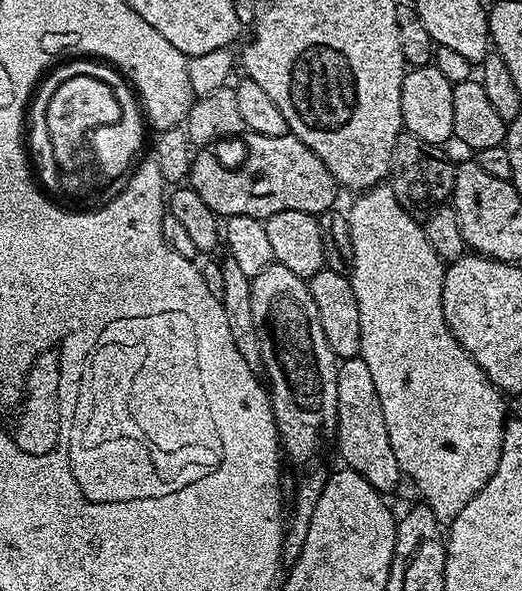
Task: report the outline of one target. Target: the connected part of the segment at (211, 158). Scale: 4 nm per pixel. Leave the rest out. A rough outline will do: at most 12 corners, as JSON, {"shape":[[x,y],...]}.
{"shape":[[250,133],[246,169],[198,151],[189,188],[219,218],[321,215],[340,193],[300,139]]}

